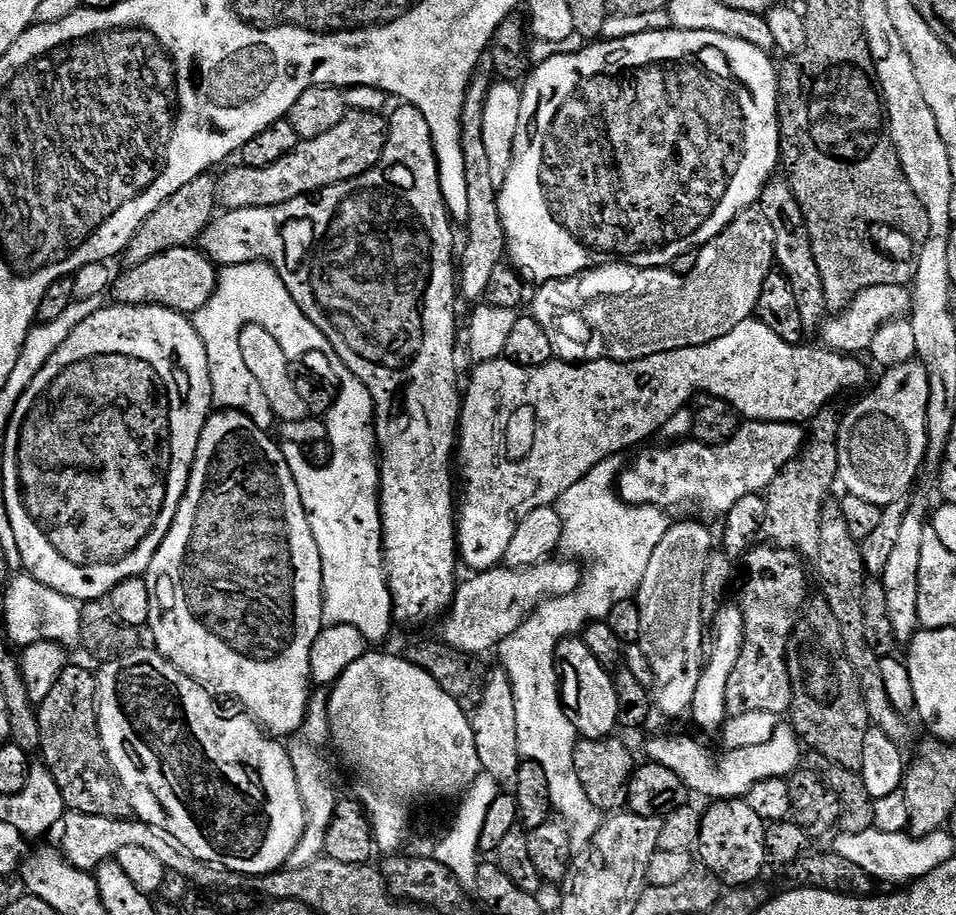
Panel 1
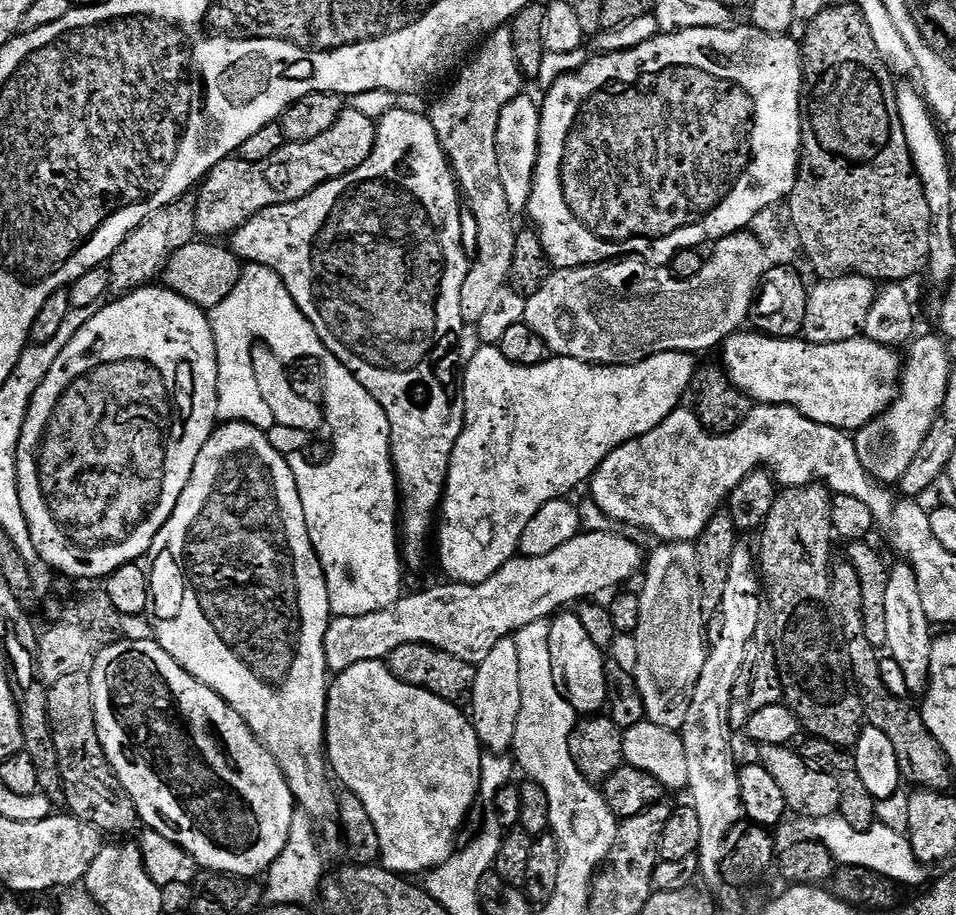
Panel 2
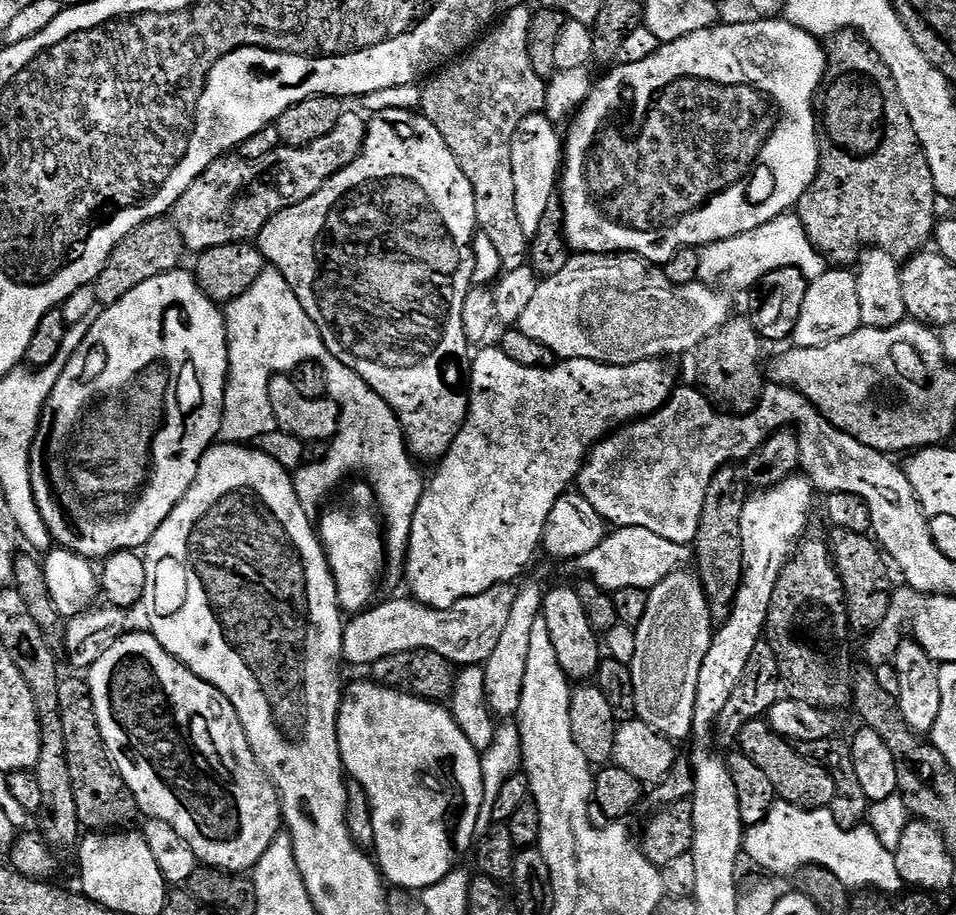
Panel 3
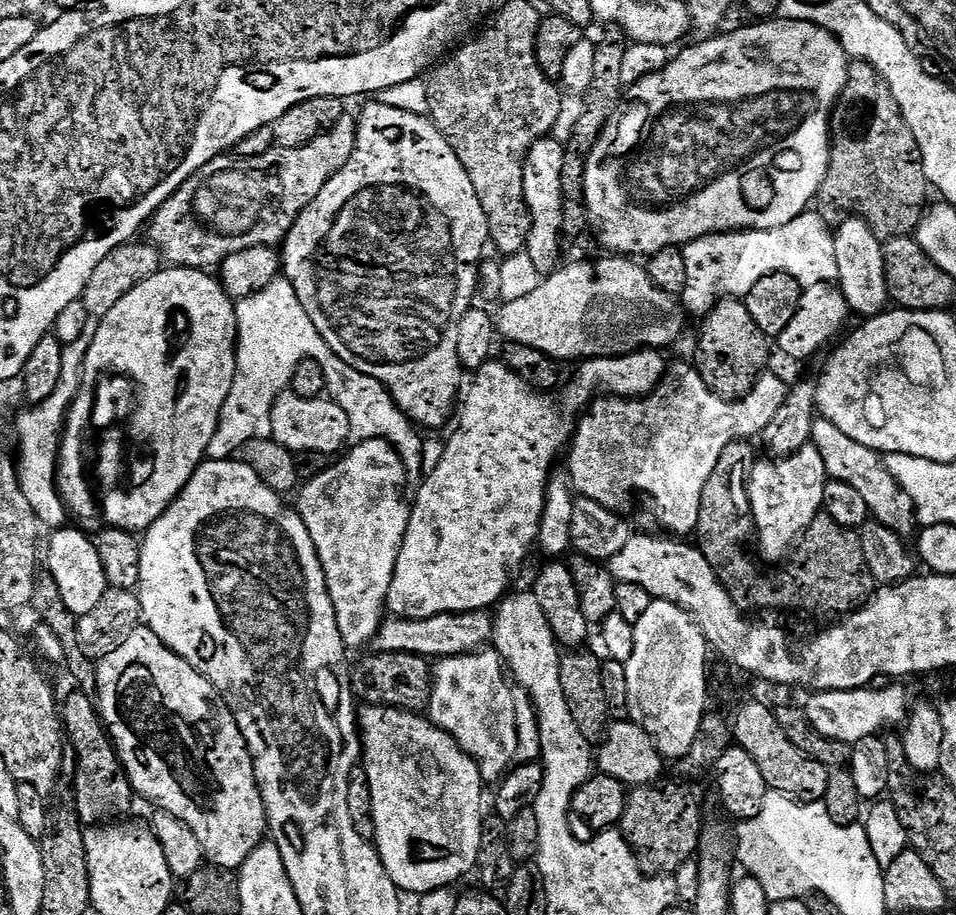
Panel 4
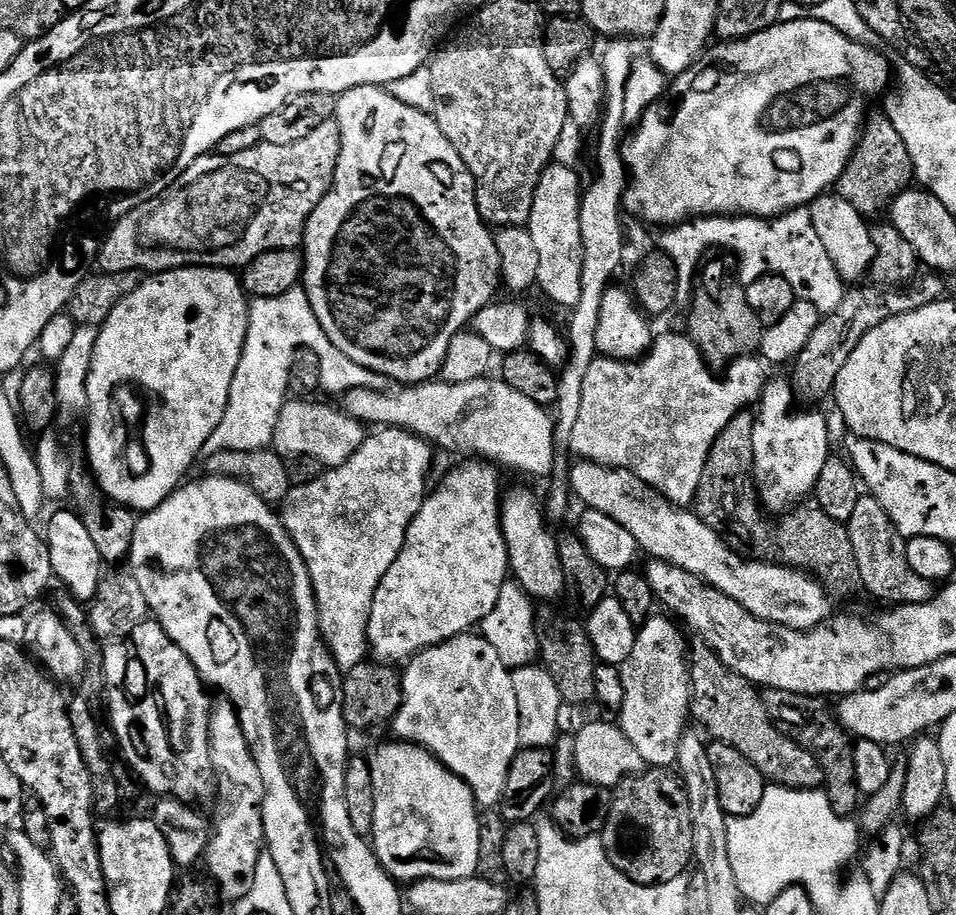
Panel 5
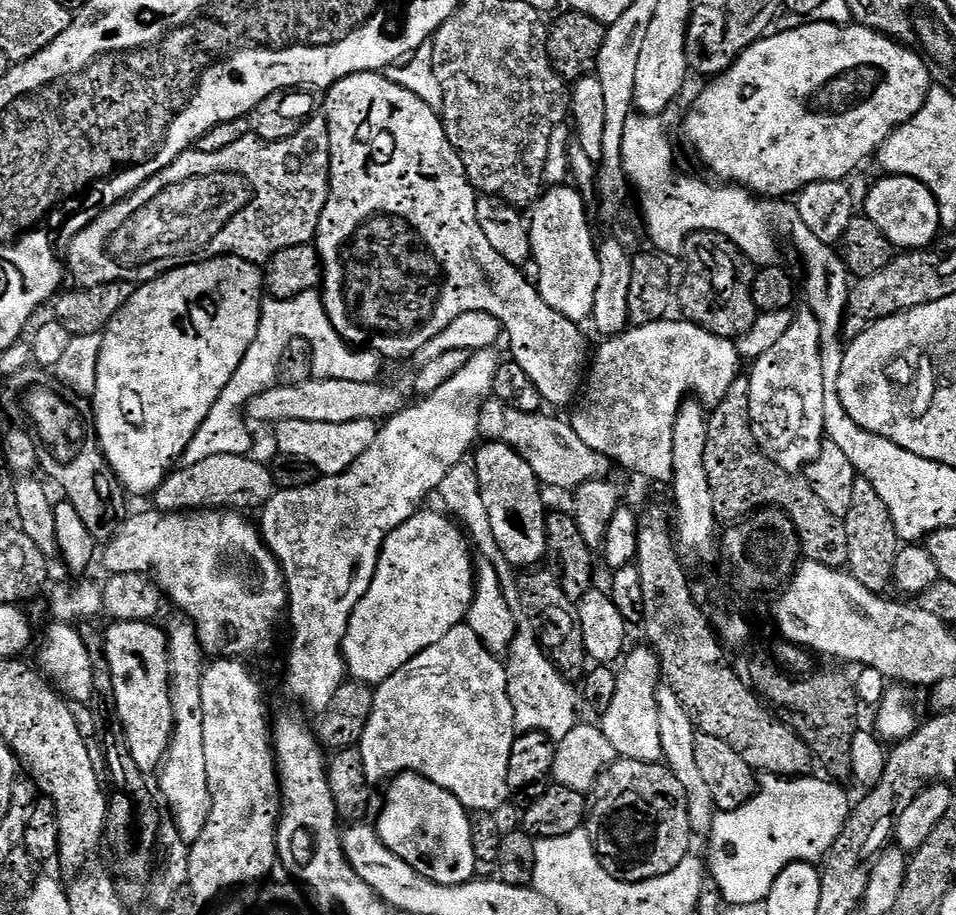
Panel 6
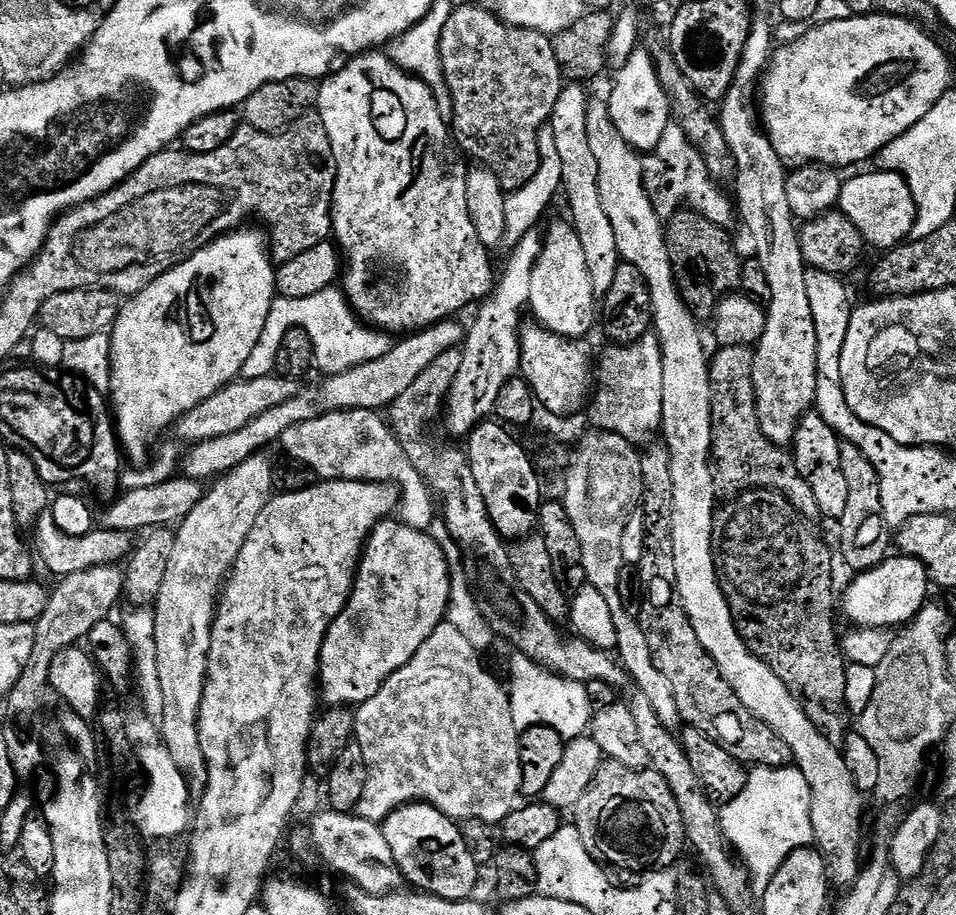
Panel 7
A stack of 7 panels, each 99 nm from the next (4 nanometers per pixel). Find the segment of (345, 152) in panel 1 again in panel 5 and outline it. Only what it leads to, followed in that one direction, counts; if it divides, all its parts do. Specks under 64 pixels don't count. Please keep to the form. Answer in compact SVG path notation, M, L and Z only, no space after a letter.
M324 120L306 138L294 142L290 146L274 146L273 144L259 144L250 150L242 150L242 154L230 154L221 156L209 154L198 158L164 191L155 203L142 204L130 214L126 214L120 220L113 223L110 231L103 237L98 253L99 271L104 274L114 272L138 272L144 274L159 274L171 272L173 268L226 268L229 270L243 270L254 262L262 254L270 250L282 250L283 248L296 248L304 243L304 227L308 225L310 214L322 202L322 198L332 189L332 179L338 166L338 158L342 150L342 134L340 124L335 120Z

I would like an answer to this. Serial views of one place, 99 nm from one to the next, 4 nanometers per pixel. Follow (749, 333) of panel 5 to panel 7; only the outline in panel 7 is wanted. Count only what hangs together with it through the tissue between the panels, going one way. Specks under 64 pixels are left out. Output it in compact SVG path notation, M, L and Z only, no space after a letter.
M681 210L666 224L668 253L680 292L697 321L711 321L721 300L741 283L742 256L732 245L729 229L720 228L702 214Z

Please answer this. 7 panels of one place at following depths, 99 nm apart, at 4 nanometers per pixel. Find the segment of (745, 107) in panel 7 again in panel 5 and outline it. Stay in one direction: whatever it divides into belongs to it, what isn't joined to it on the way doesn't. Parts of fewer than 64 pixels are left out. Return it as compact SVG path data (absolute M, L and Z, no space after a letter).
M773 377L764 386L758 401L760 412L757 411L753 419L754 483L764 510L777 512L772 514L789 511L809 497L832 455L827 420L818 412L792 412L794 402L796 395L791 383L785 377Z

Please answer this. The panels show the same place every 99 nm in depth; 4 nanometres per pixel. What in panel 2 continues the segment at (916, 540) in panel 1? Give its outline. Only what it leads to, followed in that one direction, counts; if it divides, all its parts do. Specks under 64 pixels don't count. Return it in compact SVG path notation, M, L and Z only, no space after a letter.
M894 564L890 570L890 582L886 588L886 636L887 651L896 662L905 686L918 696L927 691L930 662L933 656L934 638L930 636L932 622L922 605L920 581L917 569L908 564Z

